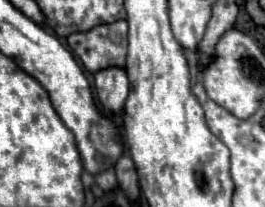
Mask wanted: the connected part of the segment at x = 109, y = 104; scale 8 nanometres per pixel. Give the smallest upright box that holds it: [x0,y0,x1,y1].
[96,69,128,115]

